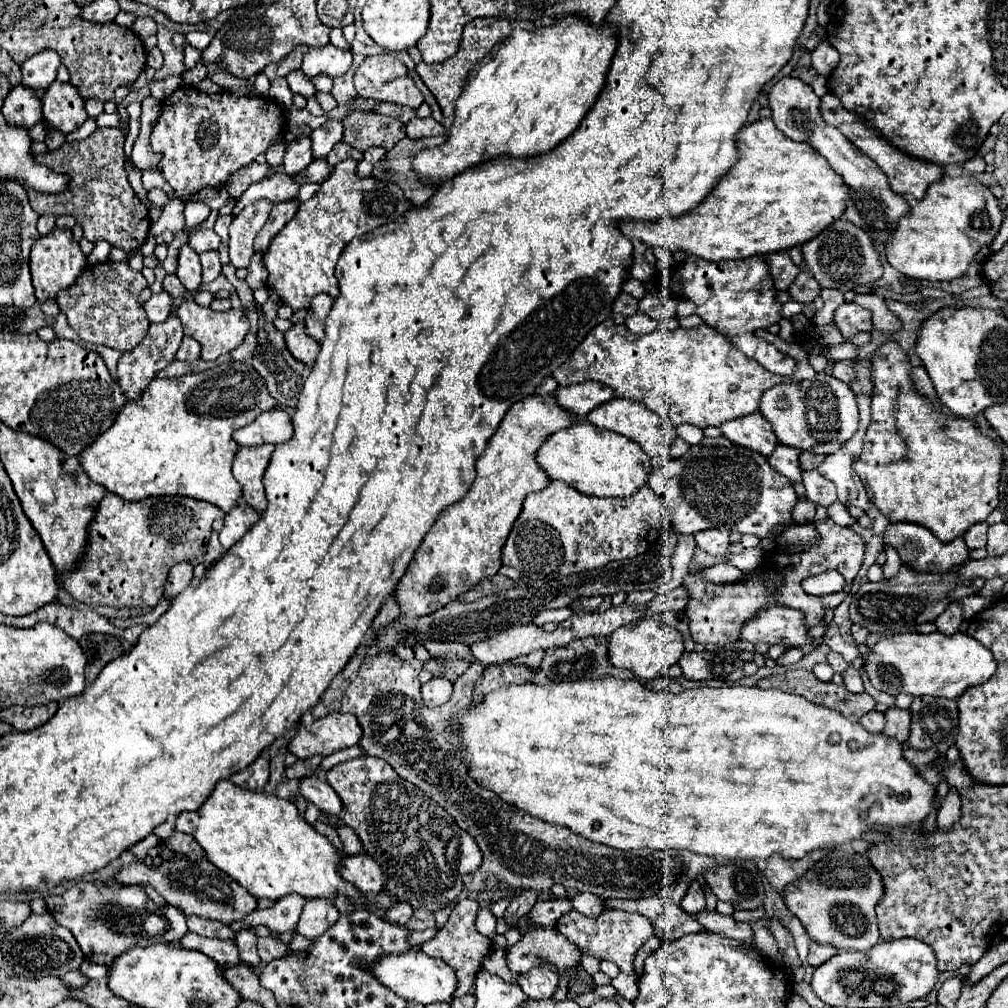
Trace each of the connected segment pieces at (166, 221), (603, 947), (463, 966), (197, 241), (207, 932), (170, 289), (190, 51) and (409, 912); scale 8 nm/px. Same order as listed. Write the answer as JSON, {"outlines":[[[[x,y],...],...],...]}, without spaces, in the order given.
{"outlines":[[[[169,199],[167,205],[163,205],[163,213],[161,217],[151,225],[151,233],[157,237],[159,233],[163,233],[165,229],[177,233],[181,229],[185,229],[185,217],[183,217],[183,203],[179,203],[177,199]]],[[[609,909],[609,911],[605,911],[605,913],[601,913],[599,917],[593,917],[593,919],[583,917],[577,911],[569,911],[557,921],[555,927],[573,945],[577,945],[581,953],[587,953],[587,955],[597,957],[597,959],[609,959],[609,961],[617,963],[617,967],[623,973],[635,973],[635,969],[633,969],[635,953],[653,935],[653,927],[651,927],[651,923],[645,917],[639,917],[639,915],[633,915],[633,913],[615,911],[615,909]]],[[[461,899],[461,901],[453,907],[449,921],[435,933],[433,939],[425,941],[425,943],[419,947],[419,949],[421,949],[423,953],[427,953],[429,957],[437,957],[437,959],[445,961],[445,963],[457,973],[457,993],[453,993],[455,997],[461,997],[461,995],[465,995],[467,991],[471,991],[473,981],[475,981],[475,973],[479,971],[479,963],[481,963],[481,959],[487,955],[487,951],[489,951],[489,947],[491,947],[491,939],[479,935],[477,929],[475,929],[477,911],[479,911],[479,903],[477,903],[477,901],[473,901],[473,899]]],[[[197,229],[193,235],[189,235],[189,247],[195,249],[195,253],[205,253],[217,249],[221,243],[221,237],[213,229]]],[[[195,915],[187,917],[187,927],[189,927],[189,931],[203,935],[203,937],[219,937],[219,929],[225,929],[227,937],[233,937],[233,931],[229,927],[223,927],[223,923],[217,923],[217,921],[205,919],[205,917],[195,917]]],[[[165,275],[165,279],[163,279],[163,291],[167,291],[173,299],[185,295],[185,287],[177,279],[177,275]]],[[[187,45],[185,47],[185,69],[193,69],[199,61],[201,61],[201,51],[191,47],[191,45]]],[[[397,901],[387,909],[387,921],[395,925],[405,925],[413,917],[413,907],[405,901]]]]}

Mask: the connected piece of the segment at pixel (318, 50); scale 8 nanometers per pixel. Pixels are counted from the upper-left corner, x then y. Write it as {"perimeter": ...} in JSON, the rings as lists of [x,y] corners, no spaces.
{"perimeter":[[[333,45],[325,47],[313,47],[303,55],[301,71],[307,79],[313,79],[317,75],[327,75],[331,79],[343,75],[351,67],[351,51],[337,49]]]}

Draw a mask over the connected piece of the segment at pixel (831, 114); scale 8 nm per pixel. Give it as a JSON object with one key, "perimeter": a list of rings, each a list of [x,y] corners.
{"perimeter":[[[825,93],[825,97],[821,97],[821,115],[823,115],[823,119],[825,119],[827,125],[837,127],[857,149],[861,149],[861,153],[865,153],[867,157],[871,157],[881,167],[881,171],[887,175],[889,185],[891,185],[891,189],[895,193],[899,193],[899,195],[911,193],[911,195],[915,195],[915,199],[921,199],[925,195],[927,187],[943,177],[941,165],[935,165],[935,163],[929,163],[929,161],[921,161],[921,159],[909,157],[903,151],[891,147],[891,143],[887,143],[877,131],[869,129],[867,123],[859,115],[855,115],[853,111],[843,109],[841,101],[837,101],[837,97],[833,93]]]}

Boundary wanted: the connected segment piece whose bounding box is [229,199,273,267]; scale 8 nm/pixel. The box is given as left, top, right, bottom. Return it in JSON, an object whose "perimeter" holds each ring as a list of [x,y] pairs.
{"perimeter":[[[257,201],[233,217],[229,227],[229,261],[233,267],[249,267],[253,257],[253,239],[265,225],[273,203]]]}

